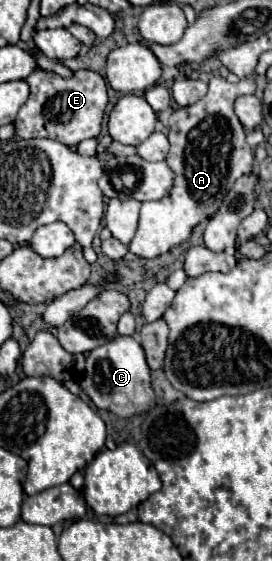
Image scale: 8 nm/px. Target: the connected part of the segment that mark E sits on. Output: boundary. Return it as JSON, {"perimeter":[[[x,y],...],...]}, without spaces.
{"perimeter":[[[42,69],[34,71],[28,79],[30,99],[24,103],[16,117],[16,135],[20,139],[48,137],[68,147],[76,147],[84,139],[98,137],[108,103],[106,81],[96,71],[76,71],[72,79],[64,79],[56,73]]]}

